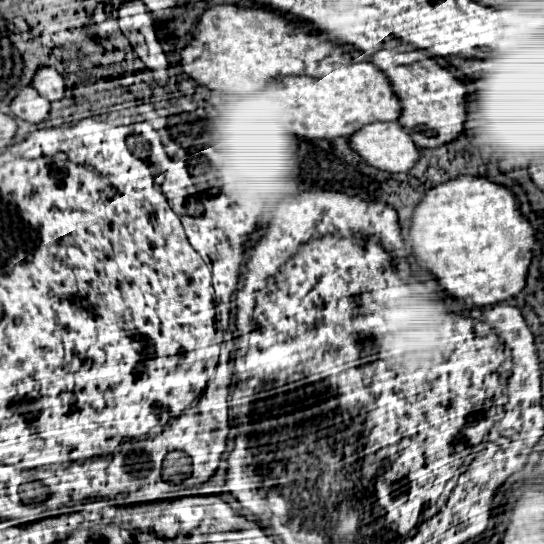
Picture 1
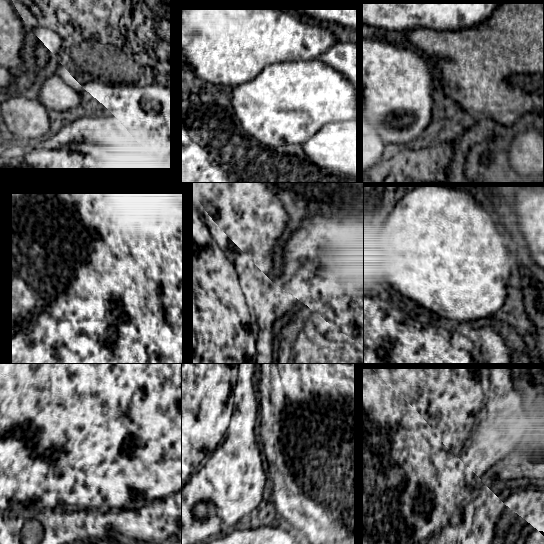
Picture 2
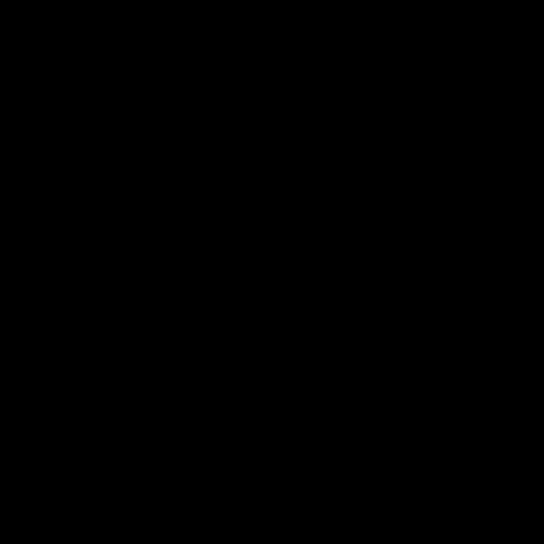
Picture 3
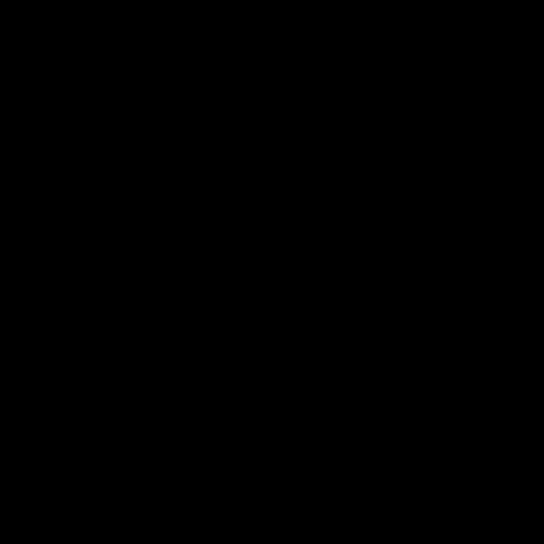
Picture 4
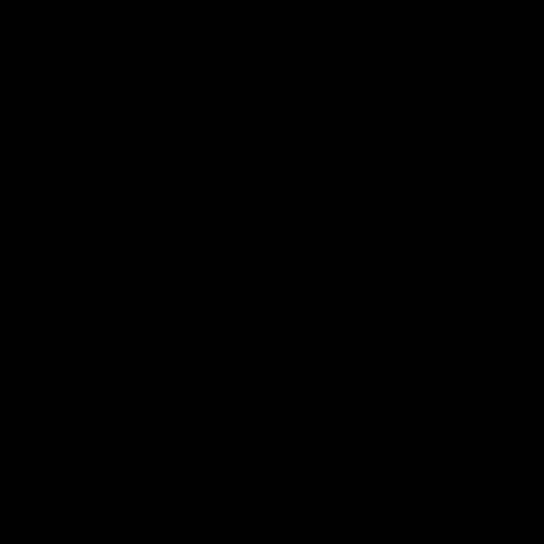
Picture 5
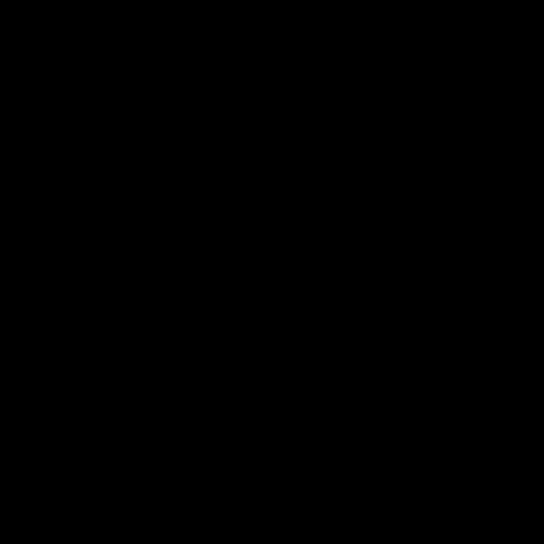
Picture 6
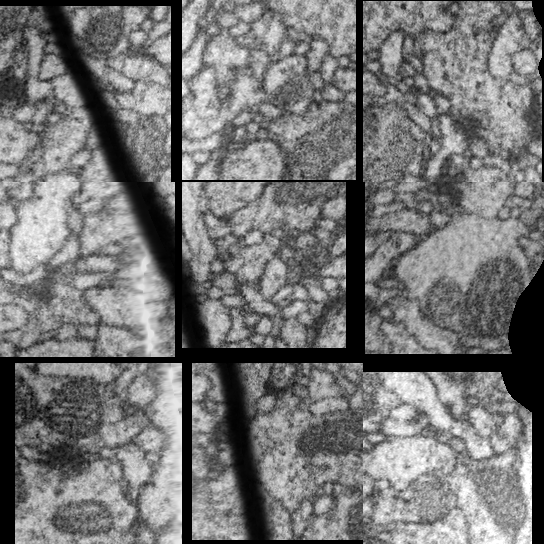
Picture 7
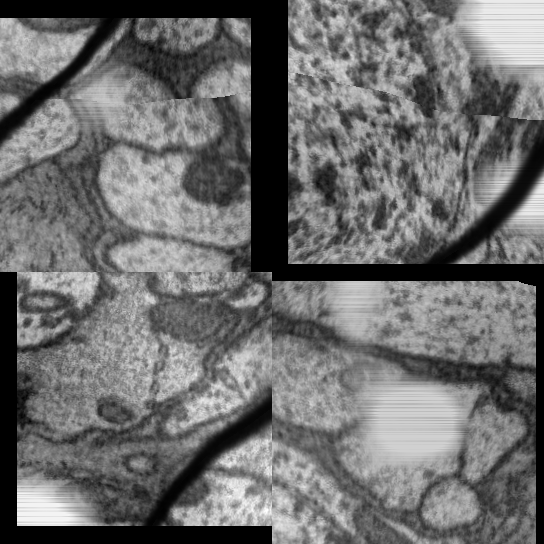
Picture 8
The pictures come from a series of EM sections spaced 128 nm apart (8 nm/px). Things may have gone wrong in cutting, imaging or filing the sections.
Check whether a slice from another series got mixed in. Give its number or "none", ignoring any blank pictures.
7

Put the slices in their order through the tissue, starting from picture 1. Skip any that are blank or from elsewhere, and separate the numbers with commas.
1, 2, 8

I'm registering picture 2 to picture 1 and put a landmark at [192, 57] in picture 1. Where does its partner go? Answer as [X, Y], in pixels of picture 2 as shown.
[215, 49]

